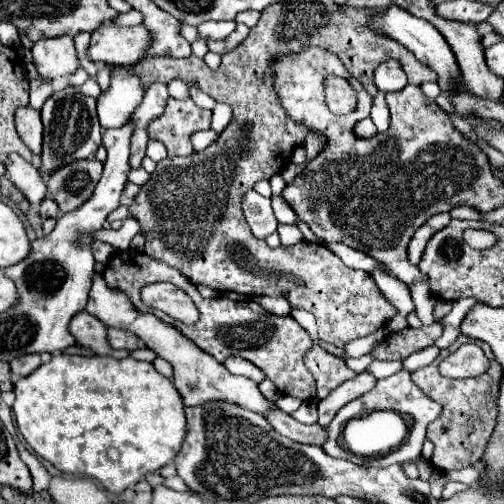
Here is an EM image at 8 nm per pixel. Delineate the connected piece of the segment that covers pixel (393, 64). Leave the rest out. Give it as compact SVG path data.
M399 60L381 62L377 66L377 70L375 70L375 86L385 94L405 88L407 78L405 78L405 72L401 68L401 62Z

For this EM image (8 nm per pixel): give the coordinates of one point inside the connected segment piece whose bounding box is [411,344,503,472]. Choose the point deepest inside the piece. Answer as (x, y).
(469, 406)

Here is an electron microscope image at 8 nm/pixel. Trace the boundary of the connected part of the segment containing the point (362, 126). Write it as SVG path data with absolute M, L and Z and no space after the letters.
M365 118L365 120L361 120L361 122L355 124L353 134L357 138L371 138L371 136L375 136L375 124L371 122L371 118Z

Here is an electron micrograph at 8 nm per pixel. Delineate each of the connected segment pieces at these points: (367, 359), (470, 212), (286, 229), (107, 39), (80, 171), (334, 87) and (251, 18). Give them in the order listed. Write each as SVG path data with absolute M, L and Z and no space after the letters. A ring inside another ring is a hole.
M365 354L365 356L359 356L359 358L349 358L345 360L345 364L353 370L353 372L363 372L369 364L371 364L371 354Z
M457 206L457 208L451 208L451 218L459 218L459 220L479 220L481 212L469 208L469 206Z
M279 224L277 232L280 236L283 246L292 246L303 239L303 236L297 226Z
M101 24L101 28L91 34L87 52L95 64L135 64L143 58L149 44L151 34L141 24L129 28Z
M91 158L91 160L71 162L49 176L47 190L51 192L61 212L73 212L85 200L89 200L95 184L99 182L101 168L103 164Z
M327 76L325 78L325 100L331 112L349 114L357 108L357 94L345 78Z
M248 10L244 12L240 12L237 14L235 21L236 23L243 23L247 25L249 28L252 28L257 24L260 19L260 12L254 10Z

